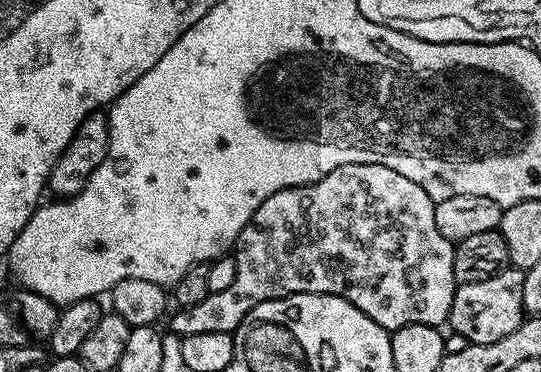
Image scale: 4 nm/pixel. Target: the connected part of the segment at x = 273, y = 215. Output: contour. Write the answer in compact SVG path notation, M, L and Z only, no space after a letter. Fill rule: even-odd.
M345 164L336 166L327 176L320 178L314 184L302 184L299 188L285 188L268 197L252 214L252 218L244 226L244 230L238 235L238 241L233 246L232 255L236 262L236 278L232 278L232 286L228 290L211 292L204 298L204 302L194 304L191 308L182 308L174 317L171 315L169 331L175 336L187 336L188 334L216 334L217 332L234 333L240 326L240 322L252 309L260 306L260 302L279 300L292 294L328 294L329 296L342 296L352 306L356 306L372 322L376 322L384 329L393 330L403 328L409 324L432 324L442 326L450 319L450 307L454 297L454 244L440 230L436 230L436 214L434 213L434 201L429 194L416 182L404 178L404 174L396 174L396 170L388 170L388 166L379 164Z

